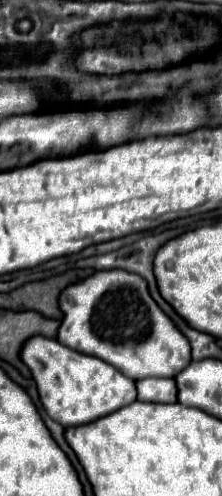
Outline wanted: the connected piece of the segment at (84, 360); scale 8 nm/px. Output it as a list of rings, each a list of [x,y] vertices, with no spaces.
[[[32,337],[30,341],[24,343],[20,357],[32,371],[46,413],[64,427],[92,423],[134,403],[138,397],[136,383],[130,377],[122,375],[116,367],[98,357],[78,353],[58,343],[56,339]]]

